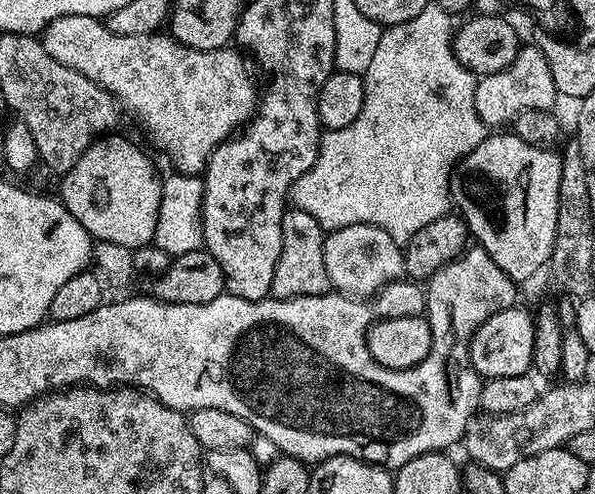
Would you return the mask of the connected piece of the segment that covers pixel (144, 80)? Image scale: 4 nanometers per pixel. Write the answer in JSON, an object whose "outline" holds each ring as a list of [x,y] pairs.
{"outline":[[[62,16],[58,20],[54,20],[43,30],[42,41],[46,52],[50,52],[50,56],[54,56],[54,60],[58,60],[58,64],[66,64],[66,68],[74,68],[74,72],[82,72],[82,76],[94,80],[94,84],[98,84],[106,93],[111,94],[119,105],[121,102],[130,113],[136,114],[137,120],[144,125],[145,132],[152,137],[153,144],[172,161],[171,169],[177,174],[199,175],[204,167],[208,165],[208,158],[211,154],[223,142],[233,137],[251,119],[252,115],[258,109],[258,90],[256,94],[256,86],[252,83],[251,76],[248,75],[248,66],[244,63],[243,56],[239,54],[239,52],[241,53],[239,49],[236,49],[237,51],[232,50],[233,48],[225,48],[223,50],[195,50],[186,44],[177,42],[175,37],[169,36],[164,32],[147,34],[146,36],[118,36],[118,32],[114,32],[101,19],[91,18],[90,16]]]}

